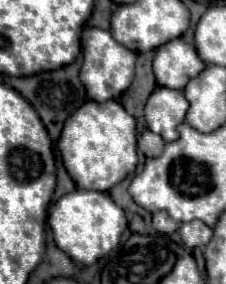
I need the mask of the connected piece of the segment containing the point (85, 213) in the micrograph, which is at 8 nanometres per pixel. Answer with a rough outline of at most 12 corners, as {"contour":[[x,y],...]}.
{"contour":[[75,189],[53,203],[55,245],[93,265],[127,219],[107,193]]}

